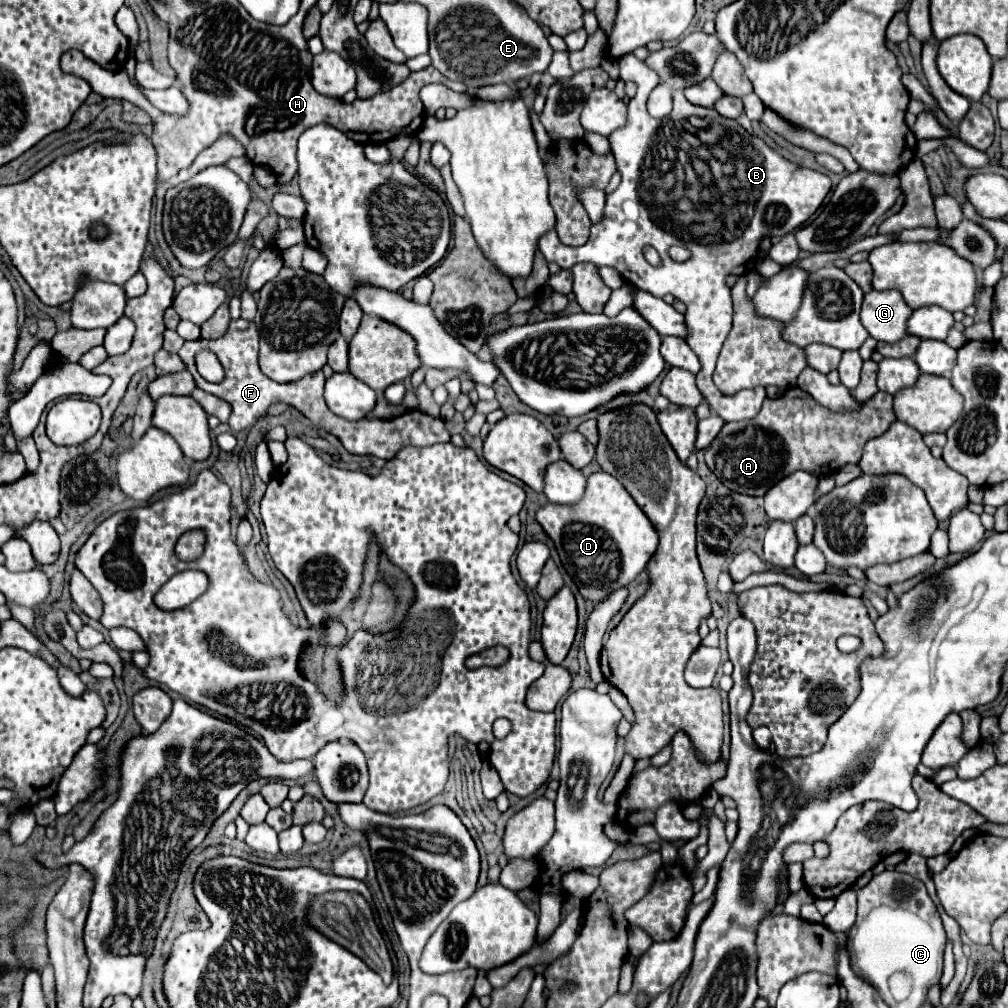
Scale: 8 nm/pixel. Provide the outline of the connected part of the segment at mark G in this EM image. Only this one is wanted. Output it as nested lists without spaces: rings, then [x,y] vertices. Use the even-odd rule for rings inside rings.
[[[870,291],[864,295],[860,319],[876,341],[896,343],[906,335],[906,323],[912,309],[900,291]]]

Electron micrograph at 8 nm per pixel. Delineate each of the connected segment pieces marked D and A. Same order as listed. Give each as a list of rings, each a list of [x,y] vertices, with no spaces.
[[[604,471],[592,473],[588,477],[586,493],[580,499],[580,503],[576,503],[576,505],[554,505],[554,503],[548,503],[548,505],[538,509],[536,519],[542,525],[542,529],[548,533],[548,537],[554,541],[554,547],[556,547],[556,551],[560,555],[560,561],[562,561],[566,573],[576,583],[580,595],[586,601],[594,603],[594,605],[604,601],[616,589],[630,585],[638,577],[638,573],[646,567],[646,563],[650,561],[650,557],[654,555],[654,551],[658,547],[658,533],[652,527],[650,519],[636,505],[636,501],[622,487],[622,483],[618,483],[616,477],[612,477],[612,475],[604,473]]]
[[[790,387],[782,397],[766,397],[754,419],[726,423],[720,435],[706,449],[706,465],[722,479],[724,485],[730,487],[730,491],[766,495],[774,483],[794,471],[806,471],[820,477],[832,475],[846,463],[858,463],[864,443],[882,435],[894,419],[892,395],[884,391],[878,391],[868,399],[860,411],[840,415],[816,403],[810,393]]]

